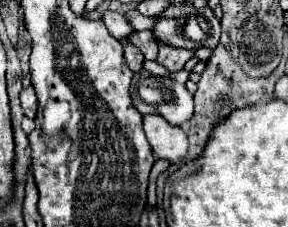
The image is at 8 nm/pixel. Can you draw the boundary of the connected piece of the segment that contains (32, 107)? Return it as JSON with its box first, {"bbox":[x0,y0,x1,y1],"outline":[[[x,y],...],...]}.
{"bbox":[20,87,38,119],"outline":[[[28,87],[20,93],[20,103],[22,103],[22,109],[24,109],[24,115],[28,119],[36,119],[36,113],[38,113],[38,99],[36,99],[36,91],[34,87]]]}

